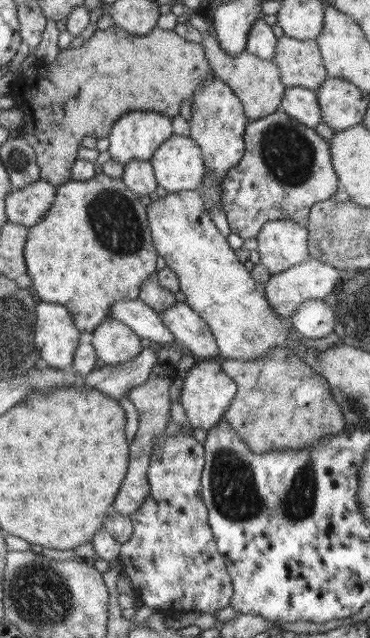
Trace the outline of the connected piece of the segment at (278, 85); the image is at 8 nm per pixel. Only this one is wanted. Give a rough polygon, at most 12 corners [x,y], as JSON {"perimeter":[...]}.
{"perimeter":[[213,35],[200,45],[215,77],[249,121],[282,109],[275,63],[247,50],[229,55]]}

